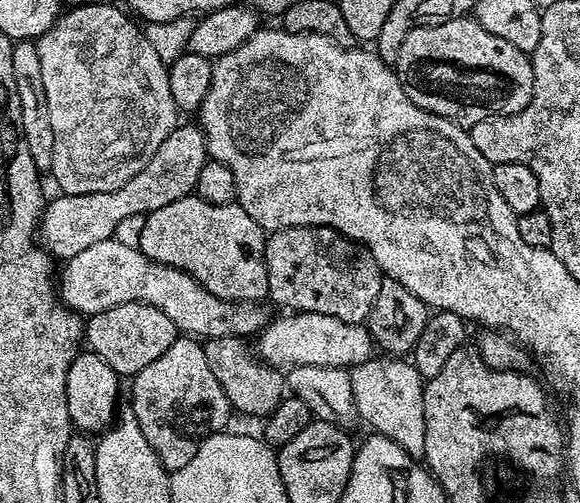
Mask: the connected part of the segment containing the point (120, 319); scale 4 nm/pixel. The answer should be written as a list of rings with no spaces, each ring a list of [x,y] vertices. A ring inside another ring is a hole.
[[[138,302],[115,304],[115,308],[88,315],[83,326],[83,338],[88,349],[98,354],[118,376],[132,376],[147,368],[147,364],[159,360],[159,356],[171,348],[178,336],[177,326],[171,324],[171,319],[163,316],[159,308]]]

